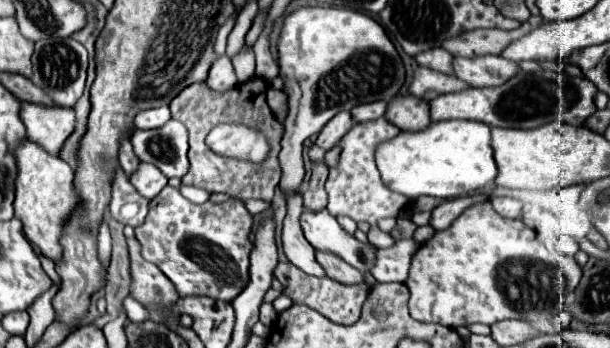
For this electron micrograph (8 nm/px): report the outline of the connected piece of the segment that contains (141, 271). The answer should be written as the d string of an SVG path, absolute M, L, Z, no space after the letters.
M136 238L128 240L130 262L132 262L132 288L130 294L144 308L154 308L162 316L166 316L166 308L170 308L178 300L178 292L174 292L174 284L162 274L162 270L144 260L140 254L140 244Z

